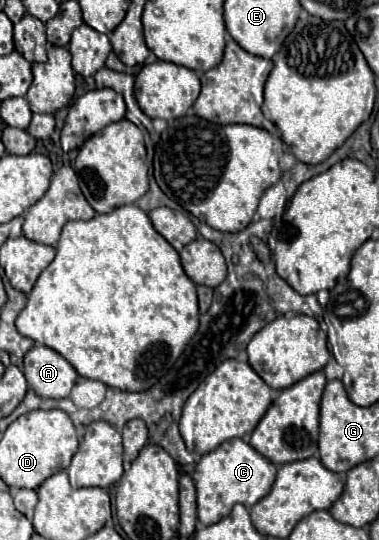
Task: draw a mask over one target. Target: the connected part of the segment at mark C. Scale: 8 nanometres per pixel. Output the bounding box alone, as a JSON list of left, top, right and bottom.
[193,438,277,524]

